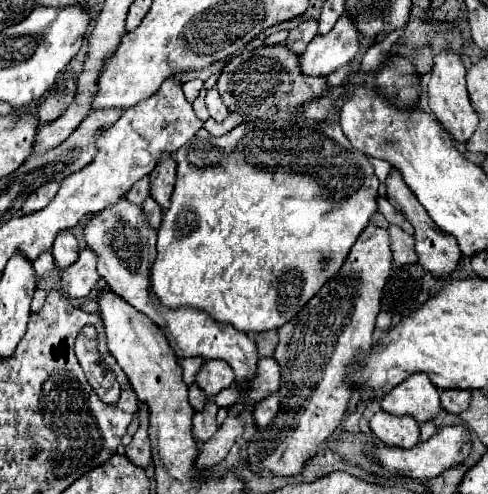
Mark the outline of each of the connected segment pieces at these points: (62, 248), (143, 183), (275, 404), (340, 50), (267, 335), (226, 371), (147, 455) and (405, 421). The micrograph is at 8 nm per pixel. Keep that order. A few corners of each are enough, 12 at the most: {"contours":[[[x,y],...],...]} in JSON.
{"contours":[[[58,234],[52,246],[58,268],[78,260],[80,246],[74,234]],[[142,178],[126,194],[126,200],[142,206],[148,198],[148,178]],[[270,394],[254,406],[258,426],[268,426],[280,408],[278,394]],[[352,20],[314,38],[300,54],[300,72],[326,76],[358,52]],[[276,330],[252,334],[260,356],[272,356]],[[204,360],[196,384],[206,396],[232,386],[234,372],[222,360]],[[140,404],[140,428],[126,458],[146,468],[152,458],[148,438],[148,410]],[[384,410],[370,430],[384,446],[418,444],[418,422]]]}

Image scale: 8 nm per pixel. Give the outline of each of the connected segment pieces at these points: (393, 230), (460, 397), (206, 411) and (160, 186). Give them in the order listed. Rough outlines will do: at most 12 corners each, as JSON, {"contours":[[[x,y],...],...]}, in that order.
{"contours":[[[390,226],[396,264],[416,264],[414,238]],[[442,390],[442,408],[460,414],[470,404],[468,390]],[[206,402],[192,418],[194,440],[206,442],[218,430],[218,406]],[[160,158],[150,174],[150,196],[170,206],[176,162]]]}

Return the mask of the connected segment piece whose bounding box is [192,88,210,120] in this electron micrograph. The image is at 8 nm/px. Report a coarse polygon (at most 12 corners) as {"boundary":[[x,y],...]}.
{"boundary":[[206,88],[200,90],[200,96],[194,100],[194,112],[202,120],[208,120],[206,108]]}

